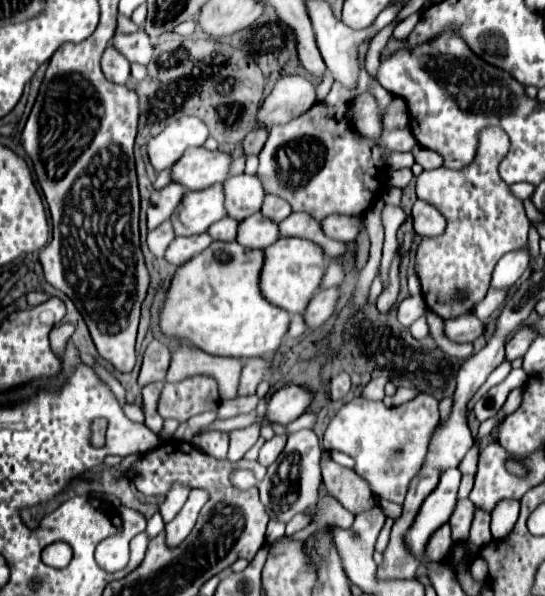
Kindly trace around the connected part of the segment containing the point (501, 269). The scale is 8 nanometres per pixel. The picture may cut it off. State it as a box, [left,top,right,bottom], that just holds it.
[490,252,528,290]

